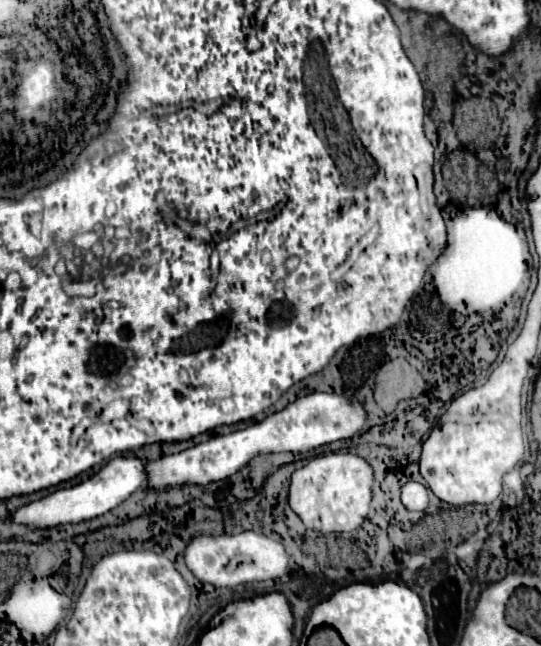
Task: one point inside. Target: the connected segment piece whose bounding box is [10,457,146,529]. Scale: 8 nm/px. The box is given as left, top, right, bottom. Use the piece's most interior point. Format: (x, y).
(114, 483)

